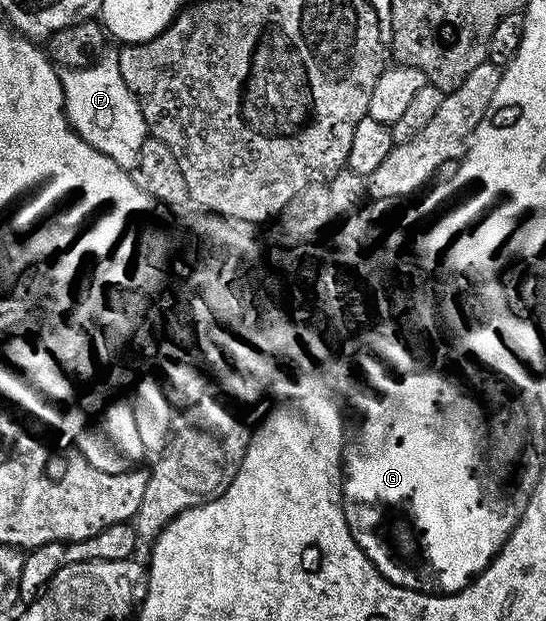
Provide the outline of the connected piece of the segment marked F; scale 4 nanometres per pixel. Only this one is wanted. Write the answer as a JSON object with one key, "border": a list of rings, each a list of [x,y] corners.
{"border":[[[116,57],[104,58],[94,61],[92,66],[69,68],[61,74],[65,114],[75,133],[87,140],[87,144],[111,156],[111,160],[115,160],[123,169],[132,171],[137,164],[139,148],[143,148],[147,137],[143,112],[137,97],[129,91],[119,72]]]}

